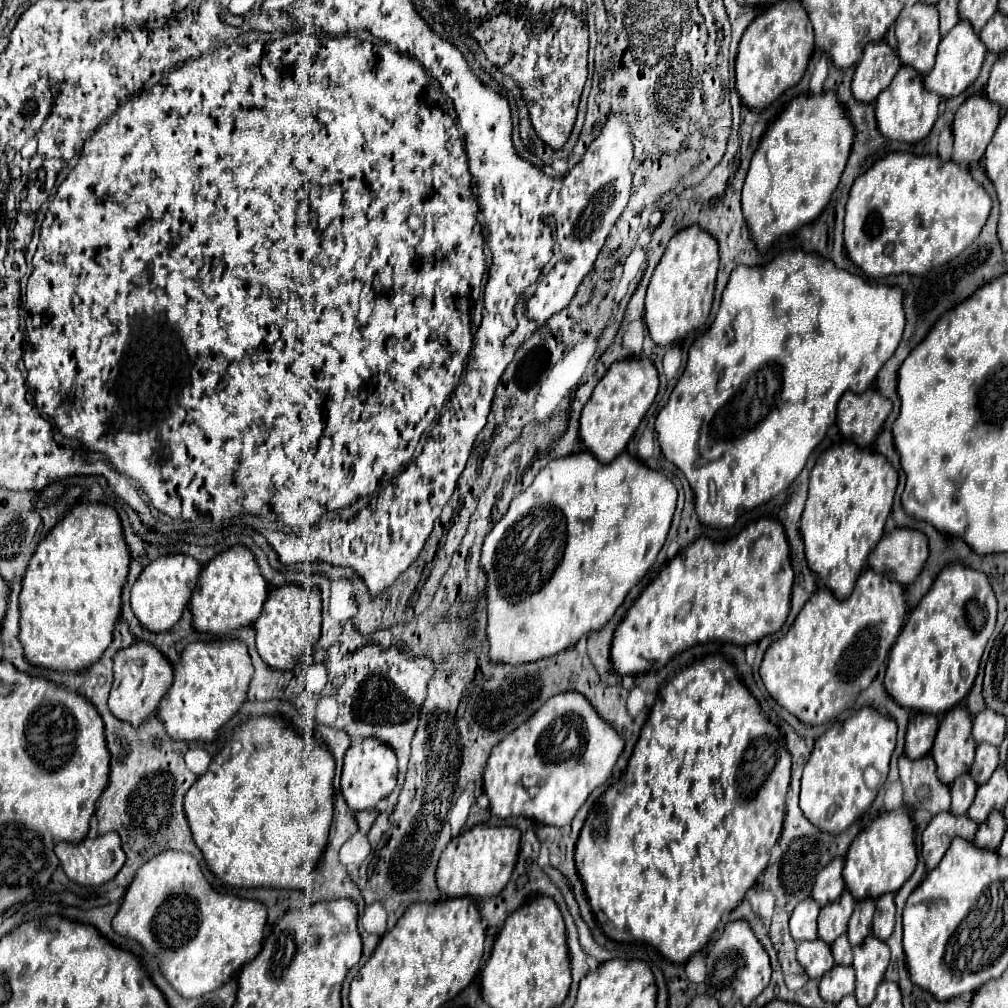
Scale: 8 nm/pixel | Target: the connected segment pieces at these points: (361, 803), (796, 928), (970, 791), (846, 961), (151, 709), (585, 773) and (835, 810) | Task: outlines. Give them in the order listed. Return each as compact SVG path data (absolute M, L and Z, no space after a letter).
M366 738L358 746L350 746L344 756L342 770L342 794L352 808L352 812L372 810L380 800L384 800L396 786L396 754L392 746L384 744L378 738Z
M812 898L802 900L796 908L794 914L790 918L790 932L792 938L796 942L804 942L804 940L816 940L816 918L818 918L820 906L814 904Z
M964 774L964 776L958 776L952 786L950 786L950 792L952 792L952 812L954 814L966 814L970 804L974 802L974 796L976 796L976 782L972 780L970 774Z
M840 936L832 946L832 954L838 966L850 966L852 964L852 946L846 936Z
M132 644L132 648L124 648L114 656L114 682L110 688L108 706L110 712L122 720L132 724L134 728L142 726L148 718L156 716L162 696L168 692L172 684L172 664L166 660L162 652L156 652L152 644Z
M578 692L546 700L512 736L500 740L484 768L484 792L498 818L524 816L550 826L564 826L576 816L590 792L604 784L622 754L624 740L598 716Z
M862 708L860 712L856 712L852 718L844 720L842 730L840 724L832 726L826 734L822 734L812 750L810 760L804 766L804 774L802 774L802 788L800 788L800 808L804 812L804 818L808 818L816 828L820 828L820 832L828 832L828 834L840 834L844 832L850 824L854 824L874 802L878 788L868 788L864 782L864 770L874 766L880 776L882 782L888 776L888 766L890 766L890 756L894 752L894 744L896 744L896 722L888 716L882 716L878 710L874 708Z

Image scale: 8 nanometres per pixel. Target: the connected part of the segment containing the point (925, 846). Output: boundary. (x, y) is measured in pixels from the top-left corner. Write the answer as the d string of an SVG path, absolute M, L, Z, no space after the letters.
M938 812L922 834L922 856L928 870L934 870L948 850L952 838L960 836L972 840L978 824L968 816L954 816L952 812Z

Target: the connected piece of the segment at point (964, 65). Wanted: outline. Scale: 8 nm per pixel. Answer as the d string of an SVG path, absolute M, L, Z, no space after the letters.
M966 20L958 22L940 40L938 54L936 54L936 64L934 64L932 72L924 76L924 88L938 94L940 98L954 98L954 96L962 94L978 78L982 62L984 62L984 54L986 54L986 48L980 42L978 34L972 30L972 26Z

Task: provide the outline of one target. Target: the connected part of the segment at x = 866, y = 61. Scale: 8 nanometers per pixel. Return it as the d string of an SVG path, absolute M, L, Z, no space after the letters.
M884 40L866 44L862 60L858 62L852 78L854 98L866 104L874 102L876 96L888 88L900 66L900 58Z

